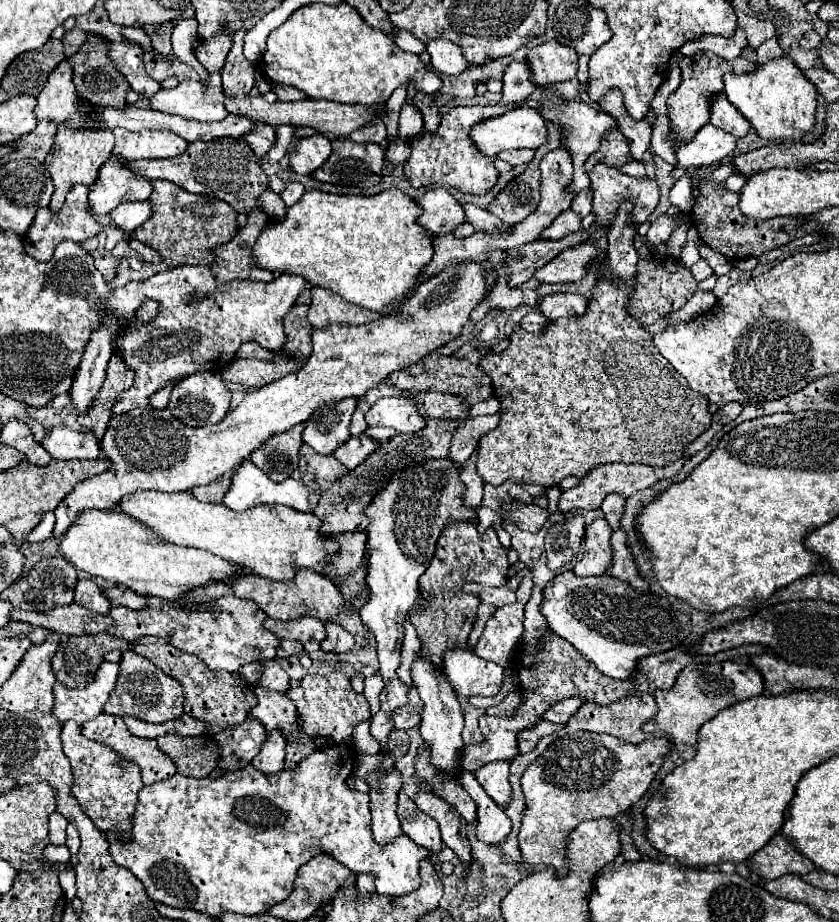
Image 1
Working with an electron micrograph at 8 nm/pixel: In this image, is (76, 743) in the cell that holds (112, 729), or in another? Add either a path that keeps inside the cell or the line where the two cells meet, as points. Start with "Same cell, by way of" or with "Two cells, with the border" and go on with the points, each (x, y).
Two cells, with the border (81, 727), (81, 733), (88, 740), (110, 746), (122, 758), (135, 762), (140, 767), (142, 782), (145, 785)

